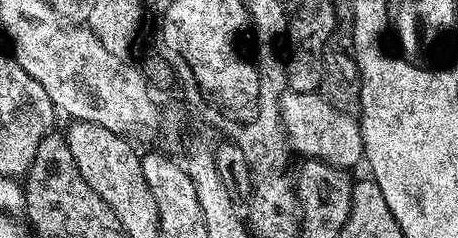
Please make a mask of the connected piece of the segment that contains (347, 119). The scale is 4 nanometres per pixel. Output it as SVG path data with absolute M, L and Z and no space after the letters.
M286 91L279 98L279 121L283 123L284 137L292 149L300 152L300 157L323 160L334 168L351 170L355 163L364 159L363 135L359 121L341 110L333 110L329 102L318 92L297 94Z

